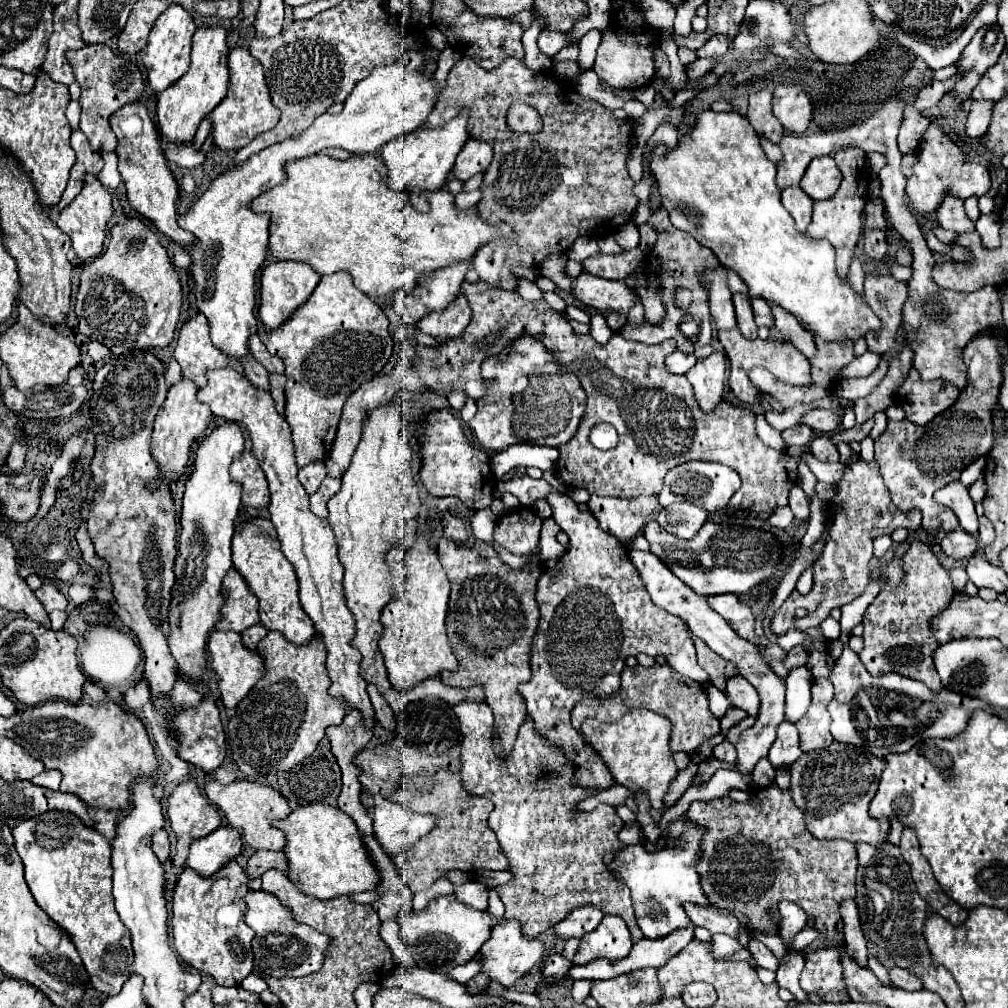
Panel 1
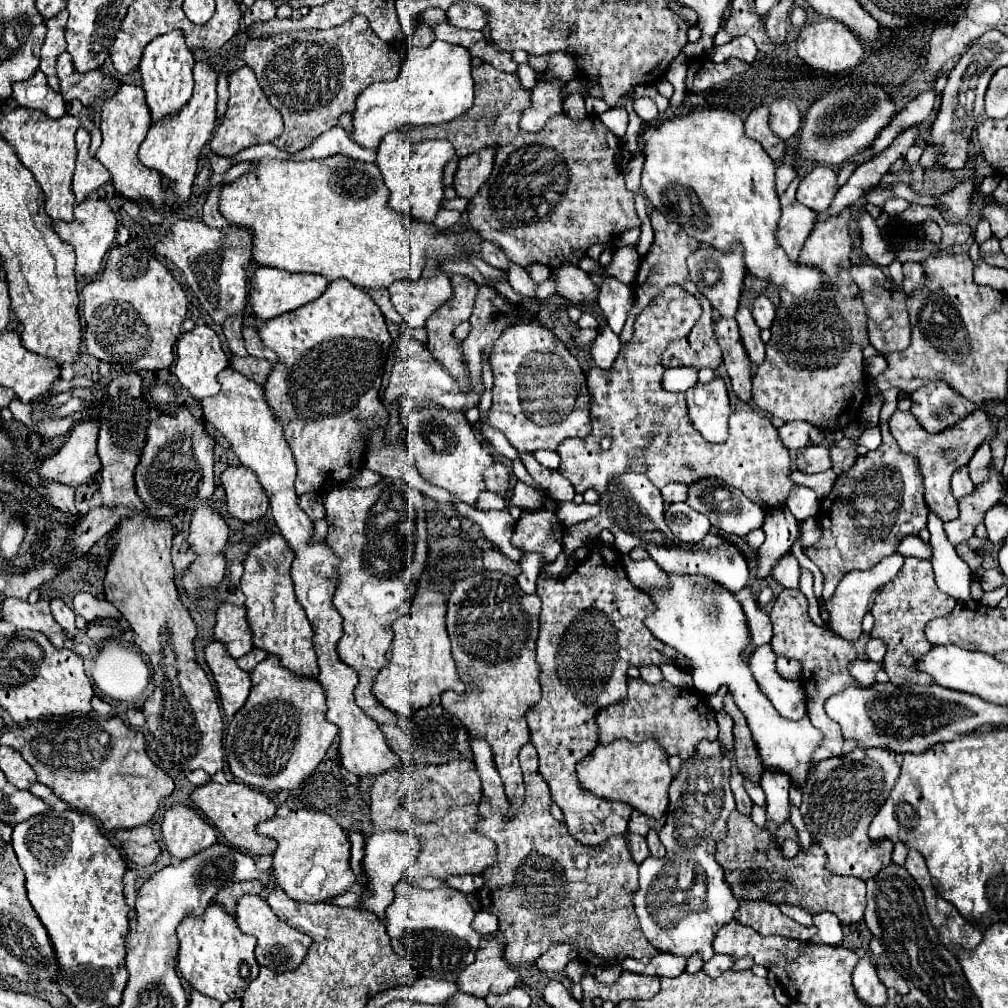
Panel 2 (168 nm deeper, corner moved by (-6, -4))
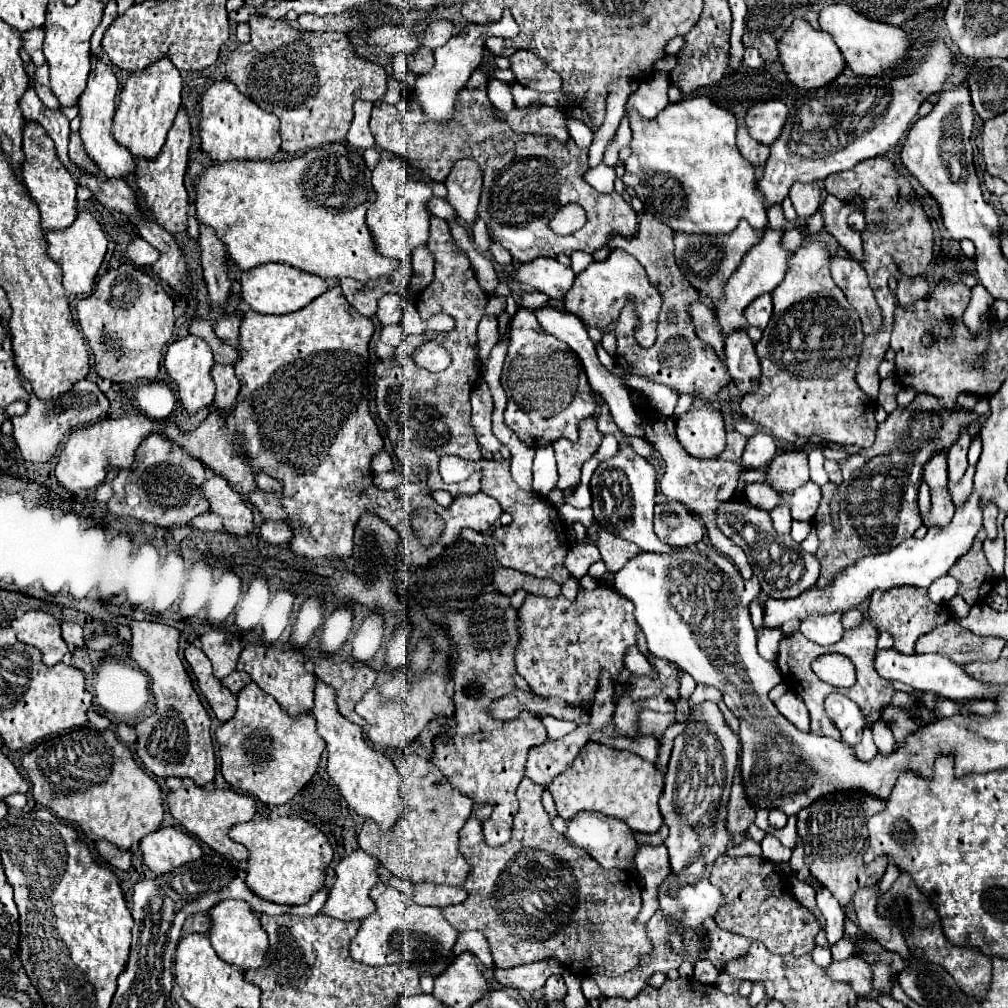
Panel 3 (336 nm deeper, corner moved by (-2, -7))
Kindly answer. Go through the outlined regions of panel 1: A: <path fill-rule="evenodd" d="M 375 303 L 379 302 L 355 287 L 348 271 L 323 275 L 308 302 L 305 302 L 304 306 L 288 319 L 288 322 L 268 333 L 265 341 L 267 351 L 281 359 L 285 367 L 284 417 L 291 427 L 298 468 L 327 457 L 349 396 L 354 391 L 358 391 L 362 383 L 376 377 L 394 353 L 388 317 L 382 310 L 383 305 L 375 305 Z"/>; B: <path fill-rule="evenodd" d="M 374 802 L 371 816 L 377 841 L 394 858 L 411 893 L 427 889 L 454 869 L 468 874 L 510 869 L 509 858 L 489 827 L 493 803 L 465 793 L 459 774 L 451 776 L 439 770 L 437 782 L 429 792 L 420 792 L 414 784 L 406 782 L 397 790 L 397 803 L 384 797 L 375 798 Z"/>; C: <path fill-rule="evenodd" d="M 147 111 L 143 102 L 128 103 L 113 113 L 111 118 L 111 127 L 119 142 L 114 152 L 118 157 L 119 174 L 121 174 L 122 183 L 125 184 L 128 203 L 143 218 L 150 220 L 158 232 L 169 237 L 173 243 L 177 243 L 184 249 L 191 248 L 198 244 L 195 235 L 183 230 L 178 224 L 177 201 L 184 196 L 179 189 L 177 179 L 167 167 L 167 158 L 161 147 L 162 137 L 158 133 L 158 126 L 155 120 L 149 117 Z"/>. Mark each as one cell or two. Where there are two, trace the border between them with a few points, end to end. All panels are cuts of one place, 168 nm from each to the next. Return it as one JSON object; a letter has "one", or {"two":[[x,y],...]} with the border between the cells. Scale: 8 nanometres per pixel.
{"A":"one","B":{"two":[[397,803],[418,811],[433,812],[438,820],[428,833],[393,857]]},"C":"one"}

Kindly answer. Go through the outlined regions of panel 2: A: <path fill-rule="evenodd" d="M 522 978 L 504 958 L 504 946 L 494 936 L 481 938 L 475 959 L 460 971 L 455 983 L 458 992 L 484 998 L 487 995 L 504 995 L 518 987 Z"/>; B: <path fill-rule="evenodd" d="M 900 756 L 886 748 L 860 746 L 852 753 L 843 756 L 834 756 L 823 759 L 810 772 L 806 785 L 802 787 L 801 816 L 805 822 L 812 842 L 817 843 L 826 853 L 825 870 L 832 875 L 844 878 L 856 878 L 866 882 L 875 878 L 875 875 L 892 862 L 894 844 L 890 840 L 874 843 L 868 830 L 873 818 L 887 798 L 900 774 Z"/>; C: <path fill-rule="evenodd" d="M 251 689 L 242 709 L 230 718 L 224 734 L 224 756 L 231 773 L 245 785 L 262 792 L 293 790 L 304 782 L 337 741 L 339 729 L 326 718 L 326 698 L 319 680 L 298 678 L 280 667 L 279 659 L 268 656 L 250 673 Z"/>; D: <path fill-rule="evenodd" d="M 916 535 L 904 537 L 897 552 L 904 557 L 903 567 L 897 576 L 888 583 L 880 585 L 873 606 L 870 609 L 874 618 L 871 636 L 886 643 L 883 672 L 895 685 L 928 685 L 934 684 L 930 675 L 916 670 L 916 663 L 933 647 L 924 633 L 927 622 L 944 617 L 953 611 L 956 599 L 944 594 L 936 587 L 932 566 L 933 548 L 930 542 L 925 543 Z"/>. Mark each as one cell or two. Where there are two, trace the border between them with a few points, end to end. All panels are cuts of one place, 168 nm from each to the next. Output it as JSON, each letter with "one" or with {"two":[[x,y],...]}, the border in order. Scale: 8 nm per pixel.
{"A":"one","B":"one","C":"one","D":{"two":[[904,559],[916,557],[931,562]]}}

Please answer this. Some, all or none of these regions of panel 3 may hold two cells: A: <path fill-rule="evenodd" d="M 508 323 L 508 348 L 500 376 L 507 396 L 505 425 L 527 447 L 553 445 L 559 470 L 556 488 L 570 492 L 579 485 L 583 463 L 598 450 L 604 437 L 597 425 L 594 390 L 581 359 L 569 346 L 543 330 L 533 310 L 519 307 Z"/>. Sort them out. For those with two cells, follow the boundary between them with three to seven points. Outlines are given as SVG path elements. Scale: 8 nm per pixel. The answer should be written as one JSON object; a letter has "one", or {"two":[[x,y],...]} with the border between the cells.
{"A":{"two":[[595,415],[586,417],[578,425],[578,434],[573,442],[559,437],[553,444]]}}

